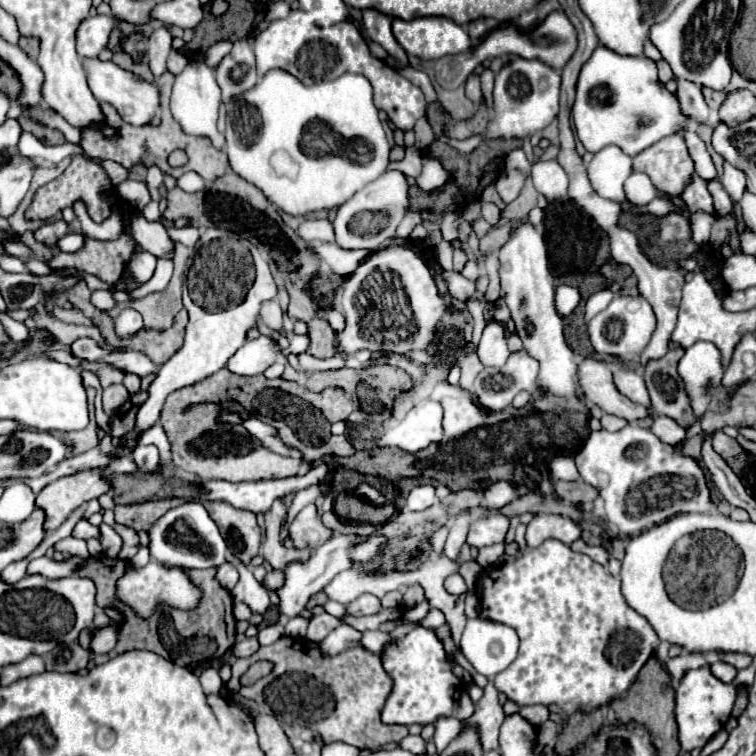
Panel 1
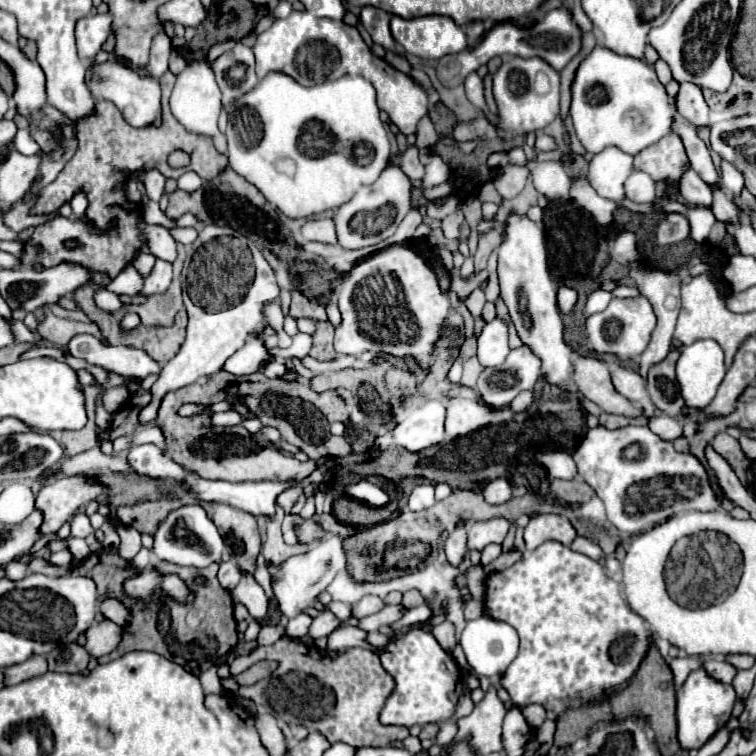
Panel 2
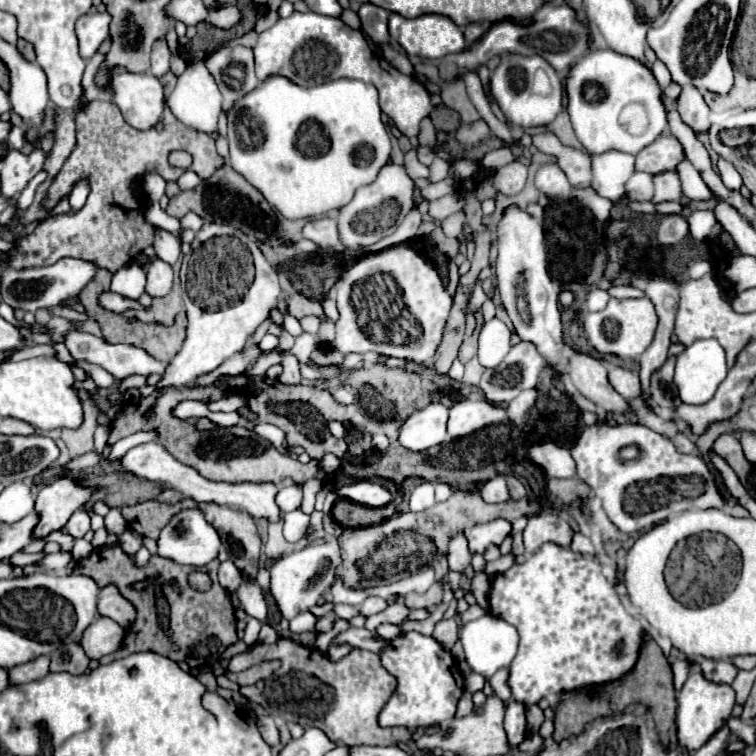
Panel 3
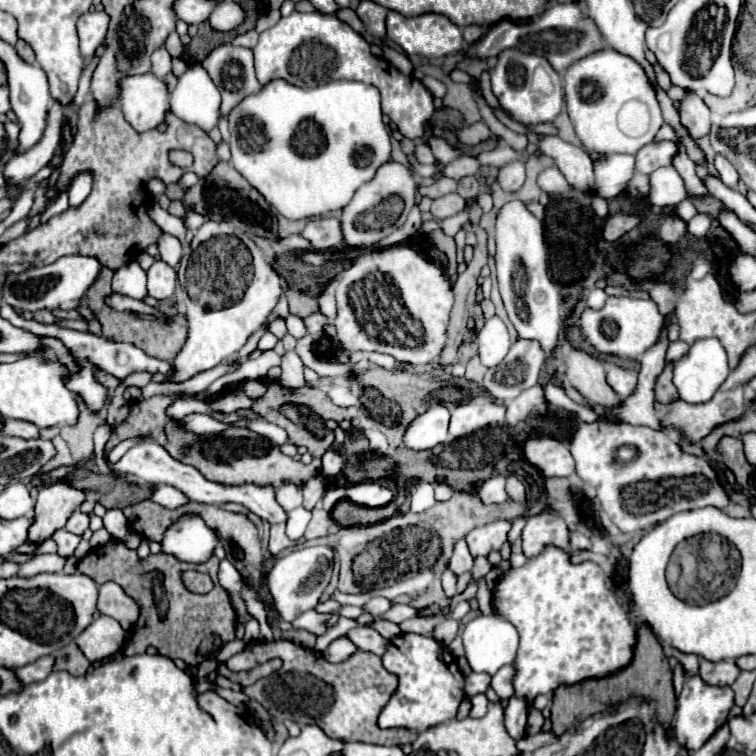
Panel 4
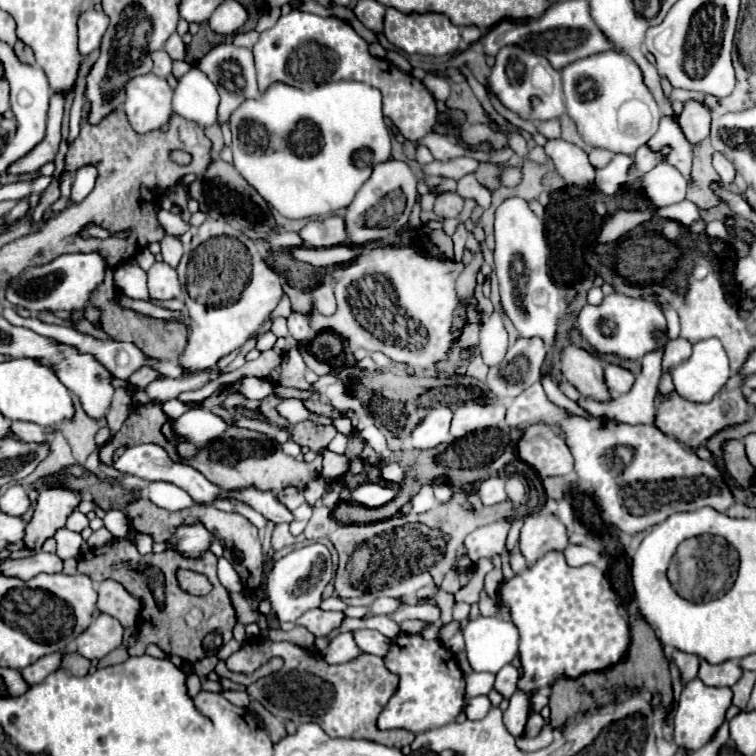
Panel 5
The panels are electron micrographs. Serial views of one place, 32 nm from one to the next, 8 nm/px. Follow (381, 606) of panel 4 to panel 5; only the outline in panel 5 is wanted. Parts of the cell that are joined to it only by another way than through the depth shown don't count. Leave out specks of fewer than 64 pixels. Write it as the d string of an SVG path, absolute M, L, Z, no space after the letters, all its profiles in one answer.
M376 598L368 608L372 614L392 614L400 602L396 598Z

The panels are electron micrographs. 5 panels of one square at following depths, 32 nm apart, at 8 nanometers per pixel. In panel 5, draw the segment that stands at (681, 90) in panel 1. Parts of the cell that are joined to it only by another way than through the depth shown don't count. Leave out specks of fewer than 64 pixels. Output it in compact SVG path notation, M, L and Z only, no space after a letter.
M688 100L684 102L684 110L678 116L678 124L688 142L698 144L710 132L710 110L698 100Z

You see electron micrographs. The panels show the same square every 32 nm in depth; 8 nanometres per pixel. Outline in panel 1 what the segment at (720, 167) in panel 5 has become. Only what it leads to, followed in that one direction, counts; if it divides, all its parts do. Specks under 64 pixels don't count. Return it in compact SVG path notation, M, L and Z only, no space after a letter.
M724 162L724 176L720 178L720 182L724 184L726 192L732 196L734 202L738 202L746 190L746 176L742 170L734 168L732 164Z

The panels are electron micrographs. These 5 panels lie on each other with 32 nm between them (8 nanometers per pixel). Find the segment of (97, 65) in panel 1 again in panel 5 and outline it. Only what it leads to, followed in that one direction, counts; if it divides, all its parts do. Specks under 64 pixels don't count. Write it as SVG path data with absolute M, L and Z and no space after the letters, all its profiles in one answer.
M156 74L134 76L126 82L124 112L130 126L144 134L168 124L172 112L172 88Z

